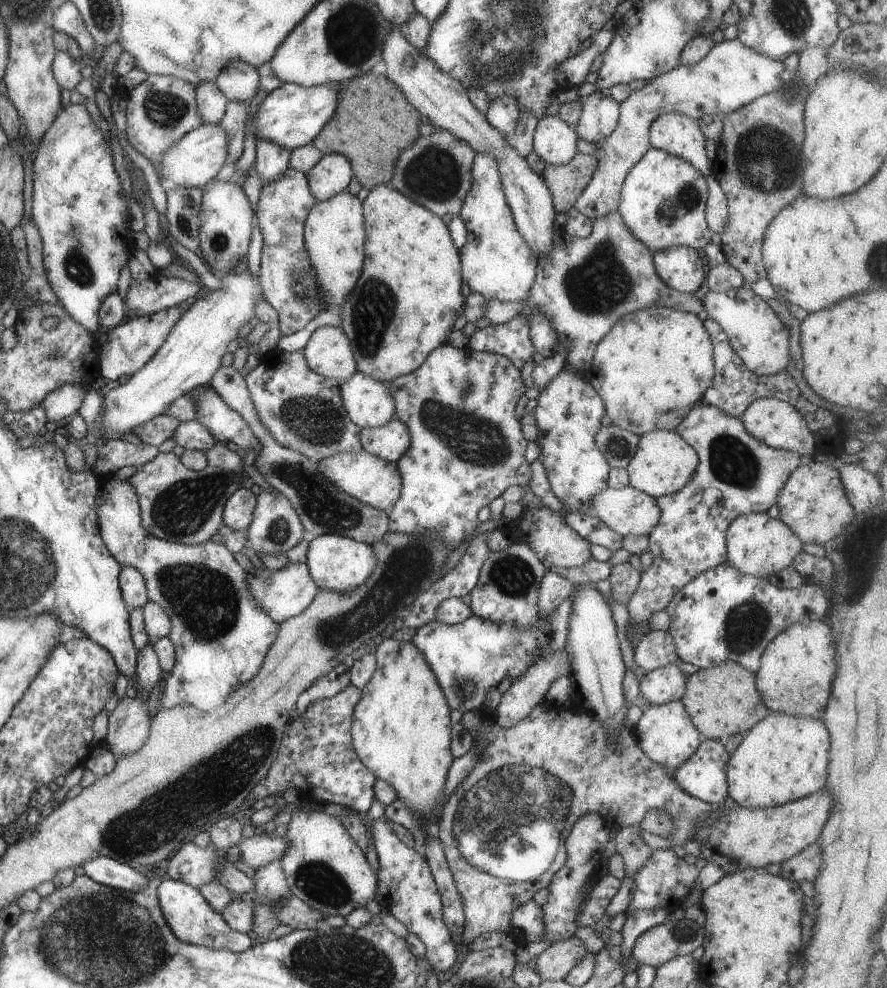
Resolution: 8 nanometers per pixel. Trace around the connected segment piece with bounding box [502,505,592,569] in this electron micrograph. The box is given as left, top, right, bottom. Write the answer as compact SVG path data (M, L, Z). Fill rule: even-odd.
M546 505L540 510L523 510L518 518L508 520L502 528L512 542L528 544L547 569L550 566L578 568L592 559L590 542L564 522L564 513L554 512Z

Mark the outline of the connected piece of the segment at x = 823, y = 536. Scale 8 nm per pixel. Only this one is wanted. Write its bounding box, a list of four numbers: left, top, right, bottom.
[777,460,855,544]

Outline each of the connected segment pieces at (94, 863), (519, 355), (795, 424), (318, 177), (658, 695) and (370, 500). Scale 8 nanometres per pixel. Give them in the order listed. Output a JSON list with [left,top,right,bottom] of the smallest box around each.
[[82,856,148,892],[469,316,535,368],[741,398,818,456],[306,154,352,202],[639,663,688,704],[316,451,402,512]]

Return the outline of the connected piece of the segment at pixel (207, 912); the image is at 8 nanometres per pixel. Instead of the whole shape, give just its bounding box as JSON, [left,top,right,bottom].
[157,878,254,953]

